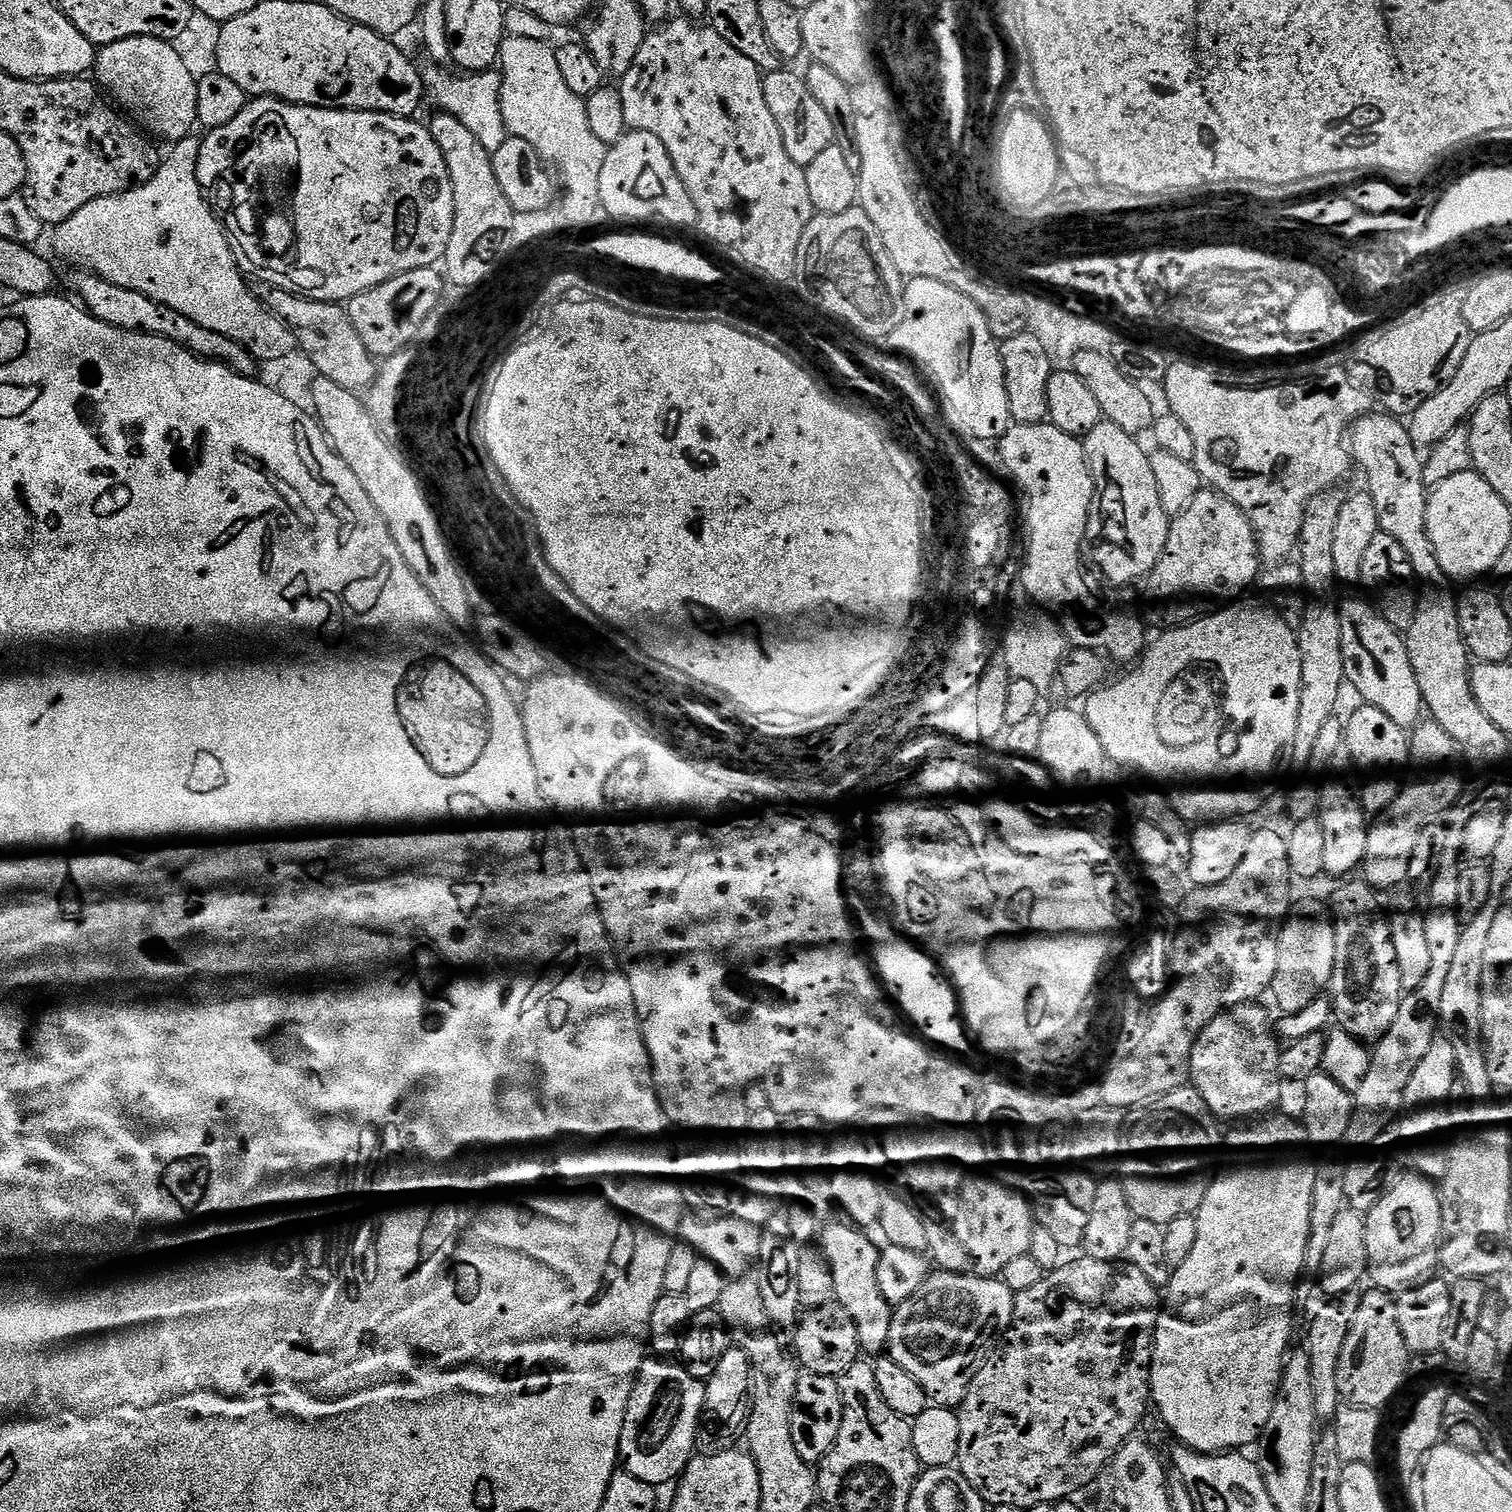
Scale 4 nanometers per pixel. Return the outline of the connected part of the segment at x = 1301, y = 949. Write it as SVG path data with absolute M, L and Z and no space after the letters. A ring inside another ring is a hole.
M1312 898L1297 899L1293 903L1281 928L1277 969L1269 988L1281 1013L1305 1009L1331 985L1335 953L1334 928L1335 923L1325 903L1323 905Z

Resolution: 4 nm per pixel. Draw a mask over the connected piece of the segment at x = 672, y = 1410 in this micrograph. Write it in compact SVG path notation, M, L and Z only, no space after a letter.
M668 1358L645 1359L622 1422L619 1463L623 1471L657 1486L679 1481L697 1451L696 1436L706 1398L704 1385L705 1381L696 1380L679 1362Z

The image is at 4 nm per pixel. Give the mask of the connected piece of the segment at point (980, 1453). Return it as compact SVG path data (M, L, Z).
M1081 1258L1081 1260L1072 1260L1069 1264L1064 1264L1061 1268L1056 1268L1049 1271L1042 1278L1042 1282L1038 1282L1038 1286L1032 1287L1031 1290L1022 1290L1015 1293L1016 1301L1014 1302L1014 1314L1012 1315L1012 1325L1009 1326L1004 1334L1004 1339L996 1345L996 1349L989 1356L988 1361L980 1367L978 1374L974 1378L974 1382L970 1382L966 1398L961 1402L958 1409L960 1418L960 1454L958 1457L958 1471L966 1478L966 1482L970 1482L970 1486L974 1486L974 1490L983 1498L985 1504L995 1506L997 1509L1002 1506L1010 1506L1013 1510L1031 1510L1039 1504L1047 1504L1049 1506L1067 1501L1075 1492L1080 1492L1084 1487L1091 1485L1096 1477L1103 1472L1104 1467L1110 1463L1118 1454L1118 1450L1122 1445L1128 1443L1137 1435L1136 1427L1144 1420L1144 1415L1147 1414L1148 1408L1150 1412L1150 1397L1152 1395L1152 1347L1156 1341L1156 1323L1160 1317L1162 1307L1161 1293L1150 1282L1150 1278L1146 1278L1146 1274L1142 1274L1142 1270L1138 1270L1133 1264L1127 1262L1113 1262L1110 1260L1089 1260Z

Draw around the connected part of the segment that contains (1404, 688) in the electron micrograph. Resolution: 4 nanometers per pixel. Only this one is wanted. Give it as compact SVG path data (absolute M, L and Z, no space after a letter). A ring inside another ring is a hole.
M1356 598L1342 600L1339 610L1344 676L1349 687L1352 686L1360 694L1359 699L1363 703L1382 710L1398 726L1405 730L1414 728L1423 717L1424 707L1404 636L1399 629L1386 622L1373 603Z

